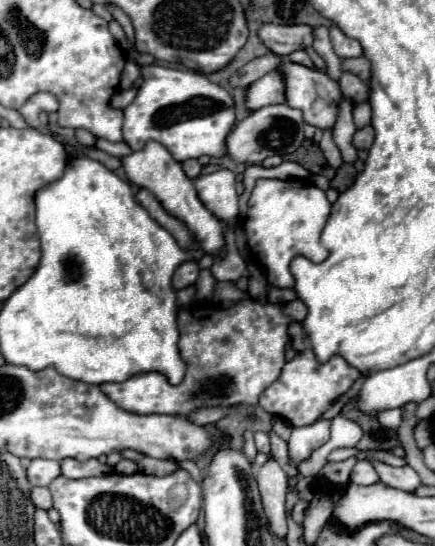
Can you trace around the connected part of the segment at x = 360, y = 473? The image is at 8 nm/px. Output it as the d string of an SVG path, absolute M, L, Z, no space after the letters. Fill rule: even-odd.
M357 461L355 463L355 467L351 471L351 483L355 483L355 485L373 485L377 481L379 481L379 477L367 461Z

